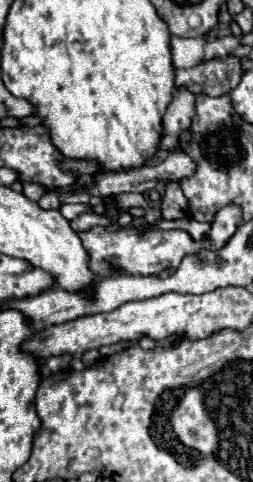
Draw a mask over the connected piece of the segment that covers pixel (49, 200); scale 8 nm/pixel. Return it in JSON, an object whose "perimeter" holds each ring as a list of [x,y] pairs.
{"perimeter":[[[47,191],[47,193],[37,201],[37,205],[39,205],[41,209],[59,209],[59,195],[57,195],[57,191]]]}

